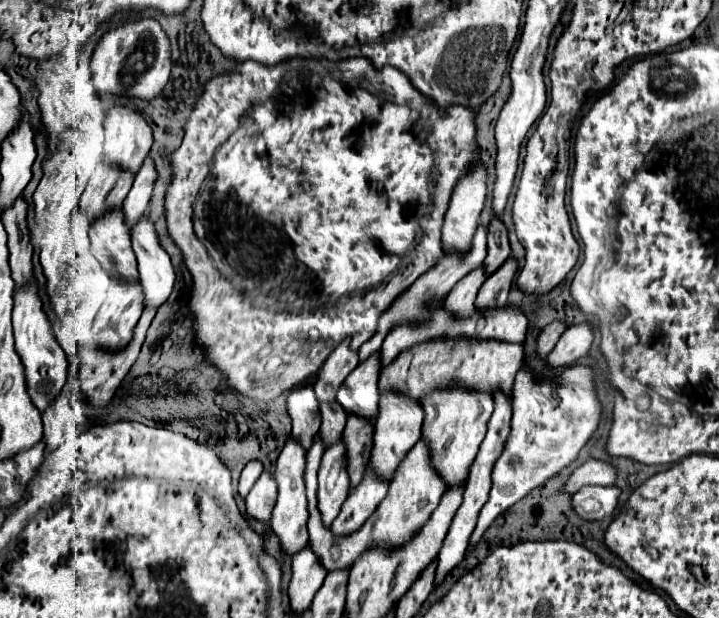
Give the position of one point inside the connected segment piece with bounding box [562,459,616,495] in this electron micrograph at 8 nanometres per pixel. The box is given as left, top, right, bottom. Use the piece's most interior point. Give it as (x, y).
(593, 472)

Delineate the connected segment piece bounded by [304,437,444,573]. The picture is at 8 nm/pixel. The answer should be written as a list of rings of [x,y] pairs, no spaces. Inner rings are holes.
[[[316,437],[314,445],[306,453],[304,485],[306,485],[308,513],[310,513],[310,517],[308,517],[308,535],[310,535],[308,547],[314,551],[320,565],[328,573],[338,571],[338,569],[352,569],[352,565],[356,563],[356,559],[364,551],[370,551],[370,549],[394,551],[394,549],[408,545],[416,537],[416,533],[424,527],[424,523],[430,519],[432,511],[438,507],[440,497],[444,493],[442,483],[438,483],[434,473],[430,473],[430,465],[428,465],[428,457],[426,457],[426,445],[422,445],[418,441],[418,445],[414,445],[414,449],[410,449],[410,453],[406,455],[406,461],[402,461],[402,465],[398,467],[398,473],[394,475],[394,481],[390,483],[388,495],[384,497],[384,501],[374,511],[374,517],[370,517],[370,521],[366,521],[366,525],[362,525],[362,529],[358,529],[358,533],[352,533],[350,537],[334,537],[330,533],[330,529],[322,529],[322,523],[320,523],[320,517],[318,517],[318,507],[316,507],[316,491],[318,491],[316,473],[318,473],[322,453],[324,453],[322,439]]]

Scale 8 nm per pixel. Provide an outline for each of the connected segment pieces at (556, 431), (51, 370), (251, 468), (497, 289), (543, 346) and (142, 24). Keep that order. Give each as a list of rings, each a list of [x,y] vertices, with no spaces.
[[[568,367],[558,383],[540,383],[530,371],[518,371],[512,393],[512,429],[504,451],[492,469],[492,489],[478,517],[478,525],[470,537],[468,553],[478,545],[492,521],[526,497],[534,487],[556,475],[562,467],[576,459],[578,451],[588,443],[600,423],[600,401],[594,391],[594,375],[588,367]]]
[[[36,283],[30,289],[18,289],[14,293],[14,313],[12,313],[12,327],[14,327],[14,347],[22,359],[26,387],[32,403],[40,413],[44,413],[50,403],[60,395],[62,387],[66,385],[68,377],[68,361],[64,349],[52,335],[52,327],[42,311],[42,301],[36,293]]]
[[[250,461],[250,463],[244,467],[244,471],[242,471],[242,475],[240,475],[240,481],[238,481],[238,493],[240,493],[240,497],[246,497],[246,495],[248,495],[248,491],[252,489],[252,485],[258,481],[260,473],[262,473],[260,461]]]
[[[508,259],[502,269],[498,269],[498,273],[490,275],[486,285],[480,287],[474,307],[478,311],[486,311],[486,309],[494,309],[494,307],[504,307],[506,299],[508,299],[508,291],[514,283],[514,277],[518,273],[518,265],[514,259]]]
[[[550,323],[548,327],[542,329],[542,333],[538,335],[538,343],[536,343],[536,355],[540,359],[548,357],[548,353],[554,349],[554,345],[556,345],[556,341],[564,329],[566,329],[564,323]]]
[[[142,19],[128,23],[106,33],[94,49],[92,55],[92,83],[98,95],[110,93],[126,101],[152,101],[164,89],[170,79],[172,59],[170,59],[170,41],[164,29],[154,19]]]

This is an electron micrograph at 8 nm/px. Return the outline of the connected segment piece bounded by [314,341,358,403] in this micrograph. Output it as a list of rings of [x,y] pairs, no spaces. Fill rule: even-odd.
[[[346,341],[334,349],[334,353],[328,357],[326,365],[320,369],[316,381],[314,381],[314,393],[320,403],[332,403],[336,399],[336,393],[342,385],[342,381],[356,369],[358,355],[350,353],[350,347]]]

